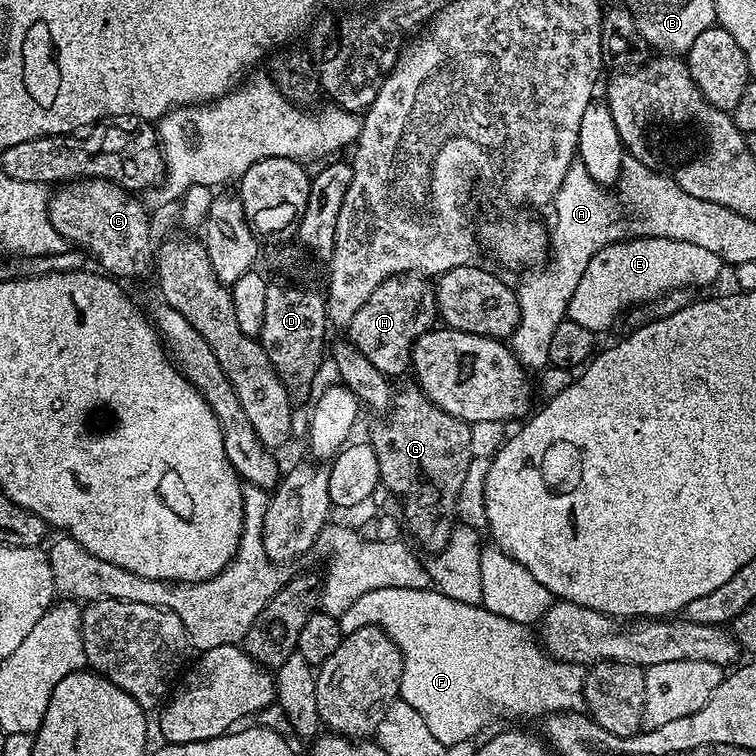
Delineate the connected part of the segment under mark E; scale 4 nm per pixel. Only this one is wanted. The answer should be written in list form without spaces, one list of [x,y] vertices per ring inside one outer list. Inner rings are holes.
[[[633,237],[616,241],[603,247],[598,254],[592,256],[575,286],[574,294],[568,303],[567,319],[597,334],[608,329],[625,310],[634,305],[652,303],[670,290],[691,288],[699,290],[702,286],[714,283],[724,270],[723,261],[710,250],[703,249],[690,242],[678,242],[677,239],[662,239],[660,237]]]

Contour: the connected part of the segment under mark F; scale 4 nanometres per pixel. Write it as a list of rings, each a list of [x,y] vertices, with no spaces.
[[[386,586],[382,590],[369,590],[362,592],[350,606],[338,618],[340,622],[340,631],[344,636],[354,634],[354,630],[362,630],[362,626],[378,626],[398,646],[402,654],[402,682],[400,683],[399,699],[405,700],[422,718],[426,718],[426,726],[434,733],[434,738],[442,742],[445,748],[454,746],[454,742],[466,742],[476,738],[476,735],[487,726],[491,720],[499,718],[500,714],[506,716],[537,716],[543,717],[545,714],[554,712],[579,712],[584,708],[584,673],[585,669],[578,664],[567,664],[556,659],[555,656],[549,656],[543,647],[538,643],[537,637],[532,636],[527,627],[518,622],[511,621],[510,618],[504,618],[500,614],[494,614],[484,608],[482,603],[467,604],[466,602],[454,602],[454,598],[446,598],[446,594],[436,591],[435,587],[423,588],[422,590],[410,590],[409,588],[399,588],[398,586]]]

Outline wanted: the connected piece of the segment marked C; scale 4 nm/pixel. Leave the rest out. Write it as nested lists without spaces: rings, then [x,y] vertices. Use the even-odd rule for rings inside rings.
[[[73,180],[65,182],[48,197],[48,217],[62,234],[69,245],[77,244],[84,252],[89,252],[107,275],[113,278],[120,276],[140,276],[151,269],[154,264],[154,242],[152,244],[152,228],[148,225],[150,212],[135,195],[129,194],[118,184],[109,180]]]

